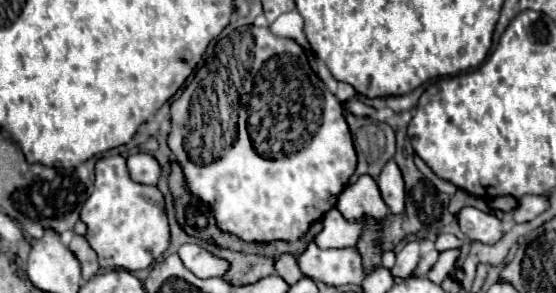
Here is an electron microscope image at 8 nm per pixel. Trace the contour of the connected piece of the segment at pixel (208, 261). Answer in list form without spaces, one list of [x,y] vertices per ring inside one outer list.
[[[192,245],[192,251],[188,249],[188,253],[182,259],[184,259],[184,265],[196,277],[220,277],[228,269],[228,263],[224,259],[210,255],[206,249],[198,245]]]

